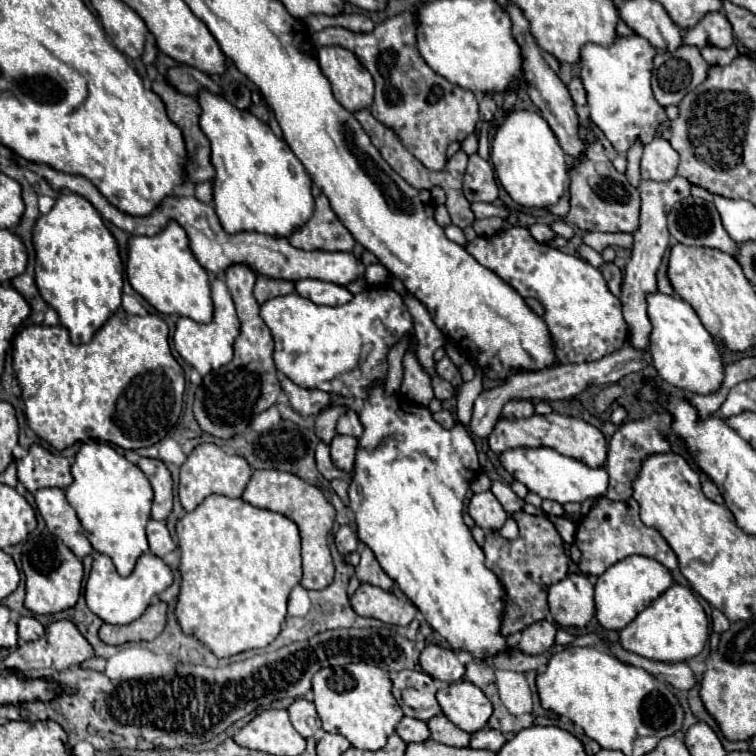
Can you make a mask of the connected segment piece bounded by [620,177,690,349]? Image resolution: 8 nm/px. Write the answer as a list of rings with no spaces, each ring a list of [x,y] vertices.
[[[674,177],[666,183],[656,183],[656,181],[642,181],[640,187],[640,199],[642,199],[642,209],[640,209],[640,227],[634,231],[634,247],[632,247],[632,257],[626,265],[626,275],[624,275],[624,285],[622,285],[622,311],[624,319],[630,327],[630,343],[636,349],[646,349],[648,347],[648,337],[652,331],[648,309],[646,309],[646,295],[656,291],[656,269],[662,261],[662,255],[668,247],[670,233],[666,229],[666,215],[668,211],[682,199],[690,197],[690,183],[684,177]]]

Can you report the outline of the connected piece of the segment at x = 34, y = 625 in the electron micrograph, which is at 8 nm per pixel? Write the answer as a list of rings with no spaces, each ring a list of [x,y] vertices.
[[[20,617],[18,619],[18,637],[22,641],[34,641],[40,639],[44,633],[44,627],[34,617]]]

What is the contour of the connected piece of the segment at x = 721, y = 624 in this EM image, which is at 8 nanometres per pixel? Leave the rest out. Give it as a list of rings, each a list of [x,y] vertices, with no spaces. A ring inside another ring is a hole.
[[[714,609],[712,611],[712,629],[716,633],[724,633],[728,627],[730,627],[730,621],[724,617],[724,613],[718,611],[718,609]]]

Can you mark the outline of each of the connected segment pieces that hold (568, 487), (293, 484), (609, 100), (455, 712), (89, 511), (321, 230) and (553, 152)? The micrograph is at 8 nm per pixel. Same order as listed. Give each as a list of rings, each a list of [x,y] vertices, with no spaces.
[[[538,447],[538,449],[512,449],[500,455],[506,471],[522,481],[532,493],[538,493],[542,499],[552,499],[558,503],[584,503],[588,499],[600,499],[608,489],[608,473],[604,467],[590,469],[584,463],[560,455],[554,449]]]
[[[260,469],[260,471],[254,471],[242,499],[254,507],[282,513],[300,527],[302,567],[304,567],[302,587],[326,589],[326,585],[330,585],[330,581],[334,579],[334,563],[332,563],[332,555],[328,549],[328,535],[334,525],[336,509],[322,495],[322,491],[318,487],[306,483],[304,479],[296,477],[294,473],[286,473],[286,471],[278,471],[278,469]]]
[[[640,35],[618,37],[614,45],[602,47],[586,43],[582,47],[582,83],[588,93],[590,121],[602,129],[606,139],[618,153],[626,153],[636,141],[648,145],[662,123],[668,123],[666,109],[654,101],[650,87],[652,79],[652,59],[656,49]]]
[[[470,681],[450,683],[436,693],[436,699],[442,707],[442,713],[466,733],[484,729],[490,713],[494,713],[488,697],[476,685],[470,685]]]
[[[84,443],[72,465],[74,483],[66,489],[66,499],[78,513],[84,535],[98,553],[108,555],[116,571],[122,577],[128,577],[134,571],[134,565],[142,553],[148,553],[146,541],[146,523],[150,519],[152,507],[152,489],[146,475],[138,465],[124,459],[108,443]]]
[[[324,195],[316,197],[314,217],[304,225],[304,229],[296,231],[288,241],[290,245],[302,251],[352,251],[354,247],[354,237],[338,221]]]
[[[512,111],[506,121],[498,129],[490,161],[496,169],[498,181],[506,189],[506,193],[514,199],[514,203],[522,207],[546,209],[560,201],[568,185],[568,167],[564,159],[564,151],[558,145],[548,123],[534,111]]]

